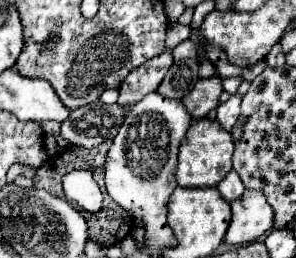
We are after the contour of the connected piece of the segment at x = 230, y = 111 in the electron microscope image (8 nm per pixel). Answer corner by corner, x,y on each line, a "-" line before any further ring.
232,95
226,103
222,103
216,109
216,119
226,131
230,131
234,127
238,115
240,115
240,97
238,95

